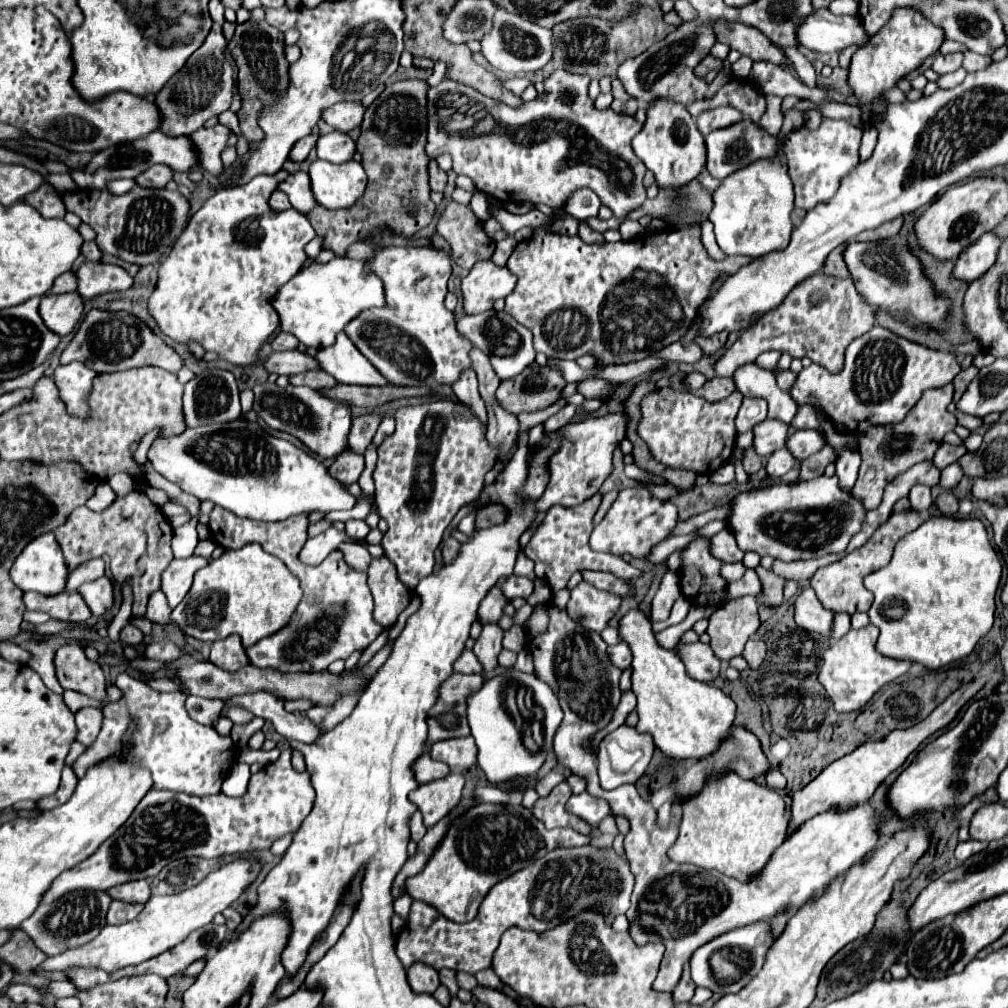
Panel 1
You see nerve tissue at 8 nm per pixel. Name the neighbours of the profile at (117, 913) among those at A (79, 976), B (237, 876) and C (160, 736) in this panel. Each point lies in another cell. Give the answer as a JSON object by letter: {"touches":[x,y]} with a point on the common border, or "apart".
{"A":"apart","B":{"touches":[129,920]},"C":"apart"}

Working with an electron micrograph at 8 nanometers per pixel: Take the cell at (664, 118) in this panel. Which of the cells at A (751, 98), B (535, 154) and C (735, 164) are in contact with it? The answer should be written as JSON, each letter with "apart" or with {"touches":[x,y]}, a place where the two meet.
{"A":{"touches":[690,112]},"B":{"touches":[634,151]},"C":{"touches":[705,151]}}

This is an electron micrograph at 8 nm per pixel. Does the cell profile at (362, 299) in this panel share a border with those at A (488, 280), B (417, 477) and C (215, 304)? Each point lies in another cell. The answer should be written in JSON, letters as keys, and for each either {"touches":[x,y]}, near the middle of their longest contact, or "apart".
{"A":"apart","B":"apart","C":{"touches":[278,290]}}

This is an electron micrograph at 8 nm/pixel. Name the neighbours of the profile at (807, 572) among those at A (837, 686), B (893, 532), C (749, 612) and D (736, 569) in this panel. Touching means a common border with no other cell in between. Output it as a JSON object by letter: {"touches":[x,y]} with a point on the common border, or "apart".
{"A":"apart","B":{"touches":[825,565]},"C":"apart","D":"apart"}

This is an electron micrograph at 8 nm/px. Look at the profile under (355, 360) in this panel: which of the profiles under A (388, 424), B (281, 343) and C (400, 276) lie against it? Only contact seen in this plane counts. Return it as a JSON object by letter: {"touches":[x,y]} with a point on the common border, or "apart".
{"A":"apart","B":"apart","C":{"touches":[366,357]}}

